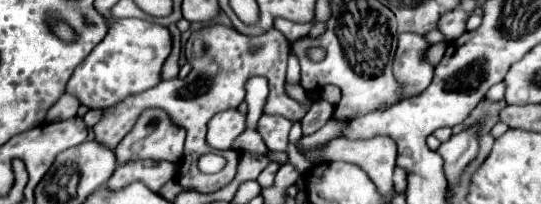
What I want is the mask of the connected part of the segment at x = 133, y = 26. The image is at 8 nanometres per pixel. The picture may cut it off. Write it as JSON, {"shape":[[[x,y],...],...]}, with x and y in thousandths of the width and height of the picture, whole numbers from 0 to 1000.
{"shape":[[[261,93],[201,103],[194,191],[139,328],[124,397],[120,456],[139,466],[142,495],[165,534],[201,525],[235,466],[287,426],[298,397],[298,319],[312,250],[316,172],[309,132]]]}

